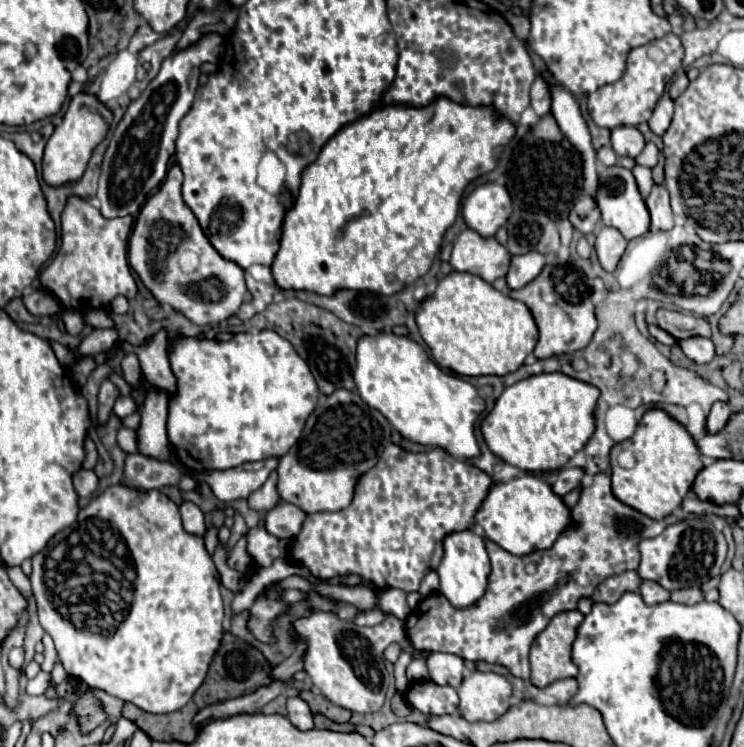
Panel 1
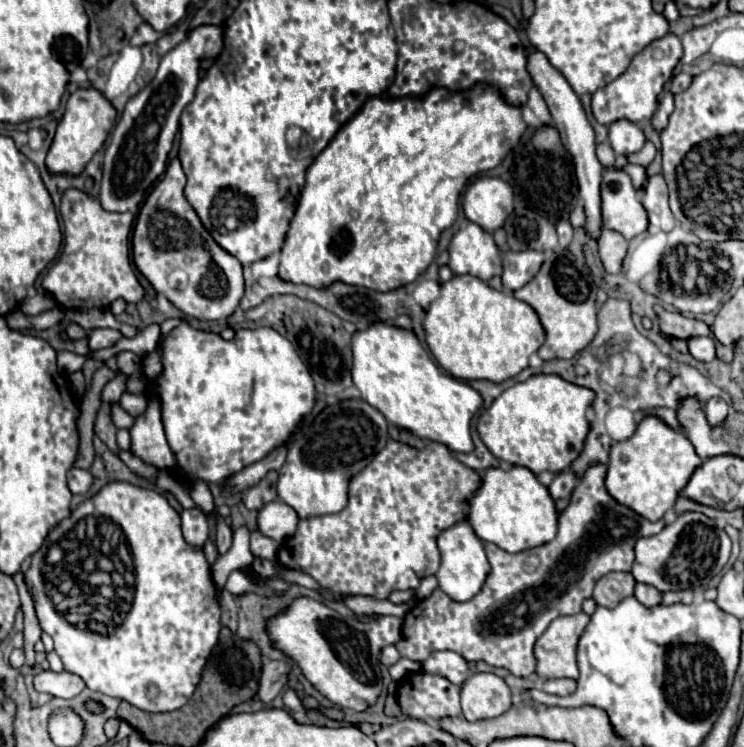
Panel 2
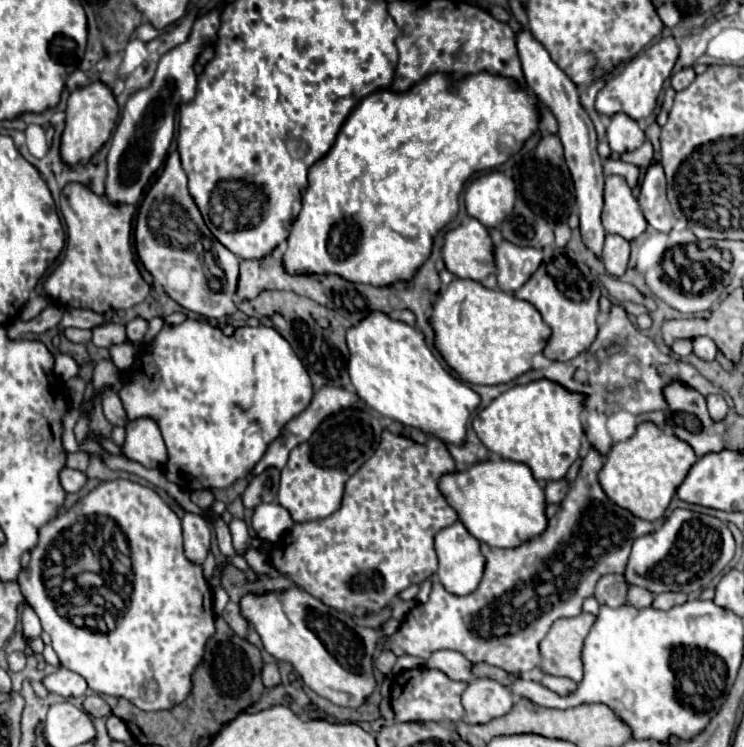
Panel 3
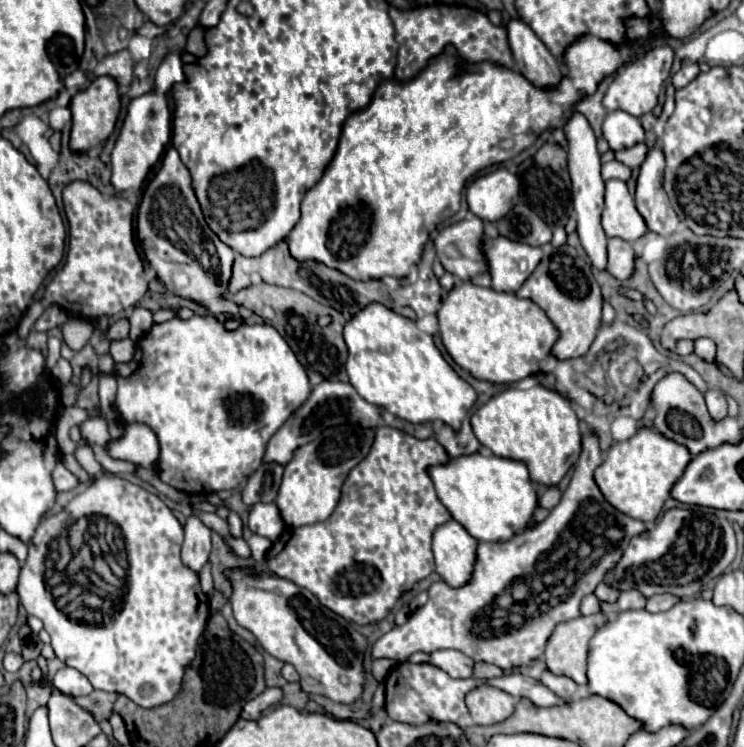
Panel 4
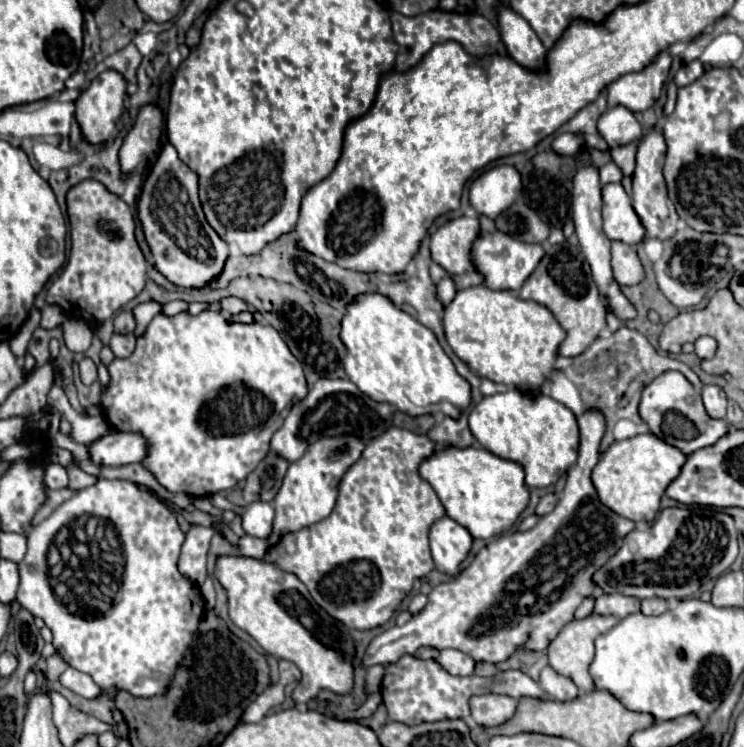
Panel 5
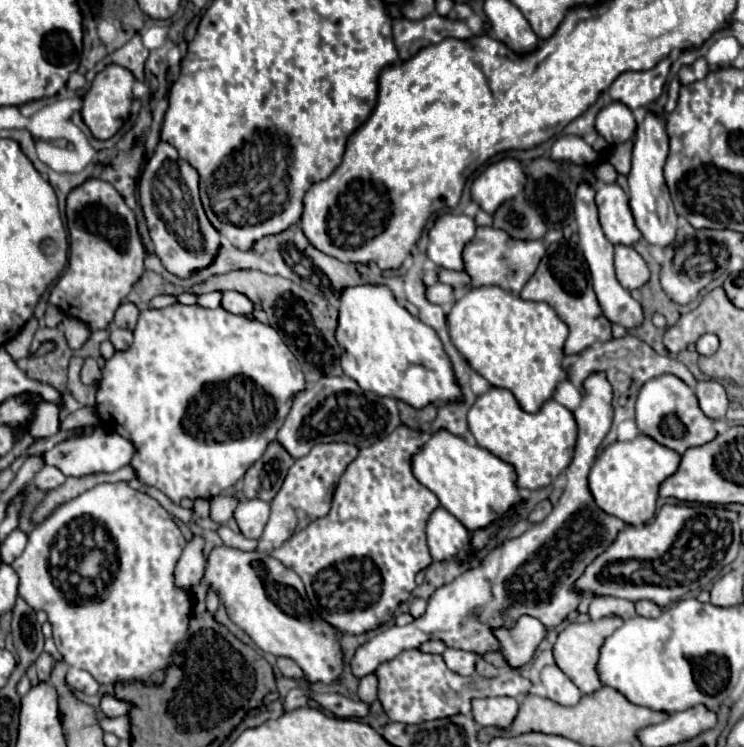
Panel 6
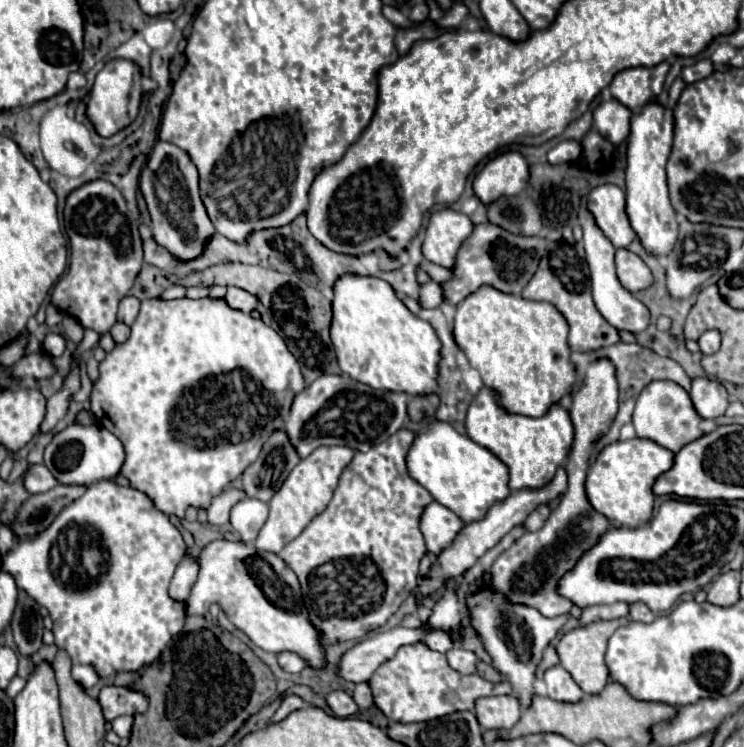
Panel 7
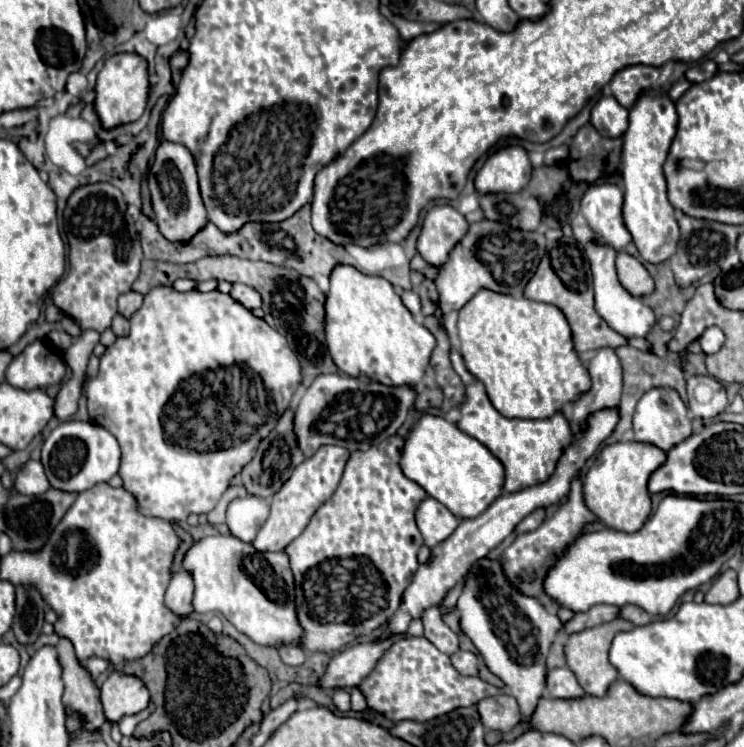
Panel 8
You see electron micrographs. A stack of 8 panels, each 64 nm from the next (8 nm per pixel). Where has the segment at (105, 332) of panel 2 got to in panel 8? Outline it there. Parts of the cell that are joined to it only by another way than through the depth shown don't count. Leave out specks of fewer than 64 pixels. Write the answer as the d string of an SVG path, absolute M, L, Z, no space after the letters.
M126 292L124 296L120 296L120 300L118 300L118 312L120 314L124 314L126 318L130 318L130 314L132 312L136 312L140 306L142 306L142 298L144 296L140 296L140 292Z

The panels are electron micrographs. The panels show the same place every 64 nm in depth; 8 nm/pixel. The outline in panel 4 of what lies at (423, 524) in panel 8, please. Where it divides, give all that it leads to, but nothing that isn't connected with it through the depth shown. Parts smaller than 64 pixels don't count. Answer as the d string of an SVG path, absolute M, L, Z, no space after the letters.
M448 520L434 530L432 552L436 572L444 582L458 588L470 580L478 542L456 520Z

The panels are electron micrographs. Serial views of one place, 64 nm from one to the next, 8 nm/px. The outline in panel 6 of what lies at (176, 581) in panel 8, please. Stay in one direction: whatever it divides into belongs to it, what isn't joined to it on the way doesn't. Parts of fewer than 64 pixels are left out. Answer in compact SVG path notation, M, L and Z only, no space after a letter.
M194 538L192 542L186 544L174 572L174 584L180 590L190 590L190 586L196 586L204 574L206 568L206 558L202 554L204 540Z

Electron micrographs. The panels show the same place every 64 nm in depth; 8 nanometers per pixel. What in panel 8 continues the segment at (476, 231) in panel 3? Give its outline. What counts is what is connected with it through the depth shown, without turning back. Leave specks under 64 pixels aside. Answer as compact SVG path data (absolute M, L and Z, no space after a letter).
M448 204L434 206L424 216L416 248L428 264L438 266L446 262L450 250L466 234L466 230L468 222L456 208Z

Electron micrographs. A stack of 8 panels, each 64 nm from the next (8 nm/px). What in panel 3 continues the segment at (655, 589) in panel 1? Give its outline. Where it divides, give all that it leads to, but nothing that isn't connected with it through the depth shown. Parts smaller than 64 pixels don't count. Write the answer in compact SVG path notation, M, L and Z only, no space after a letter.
M630 586L624 604L632 604L634 608L646 608L652 604L652 594L640 586Z

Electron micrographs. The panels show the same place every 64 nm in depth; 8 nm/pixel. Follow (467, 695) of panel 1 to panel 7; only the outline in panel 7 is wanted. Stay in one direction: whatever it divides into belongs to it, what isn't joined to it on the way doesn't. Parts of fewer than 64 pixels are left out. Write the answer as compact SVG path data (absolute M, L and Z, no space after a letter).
M510 696L476 700L476 718L486 730L510 730L520 720L520 702Z

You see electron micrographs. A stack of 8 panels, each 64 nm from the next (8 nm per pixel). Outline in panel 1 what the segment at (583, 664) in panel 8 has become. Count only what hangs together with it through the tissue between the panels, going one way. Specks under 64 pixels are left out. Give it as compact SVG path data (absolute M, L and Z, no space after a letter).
M578 610L560 612L552 618L548 628L542 630L536 636L536 640L530 648L530 666L532 666L532 676L530 678L532 678L534 686L542 688L542 686L548 686L554 680L574 678L578 674L578 668L572 662L572 644L576 640L576 628L582 624L582 620L584 620L584 614L578 612Z

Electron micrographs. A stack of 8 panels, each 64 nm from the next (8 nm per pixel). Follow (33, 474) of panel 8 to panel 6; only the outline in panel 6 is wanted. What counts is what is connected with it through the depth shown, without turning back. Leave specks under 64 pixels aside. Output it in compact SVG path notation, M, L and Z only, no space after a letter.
M42 466L42 468L34 474L32 484L34 484L38 490L52 490L52 488L58 488L60 484L64 484L64 480L66 480L66 476L64 476L58 468Z

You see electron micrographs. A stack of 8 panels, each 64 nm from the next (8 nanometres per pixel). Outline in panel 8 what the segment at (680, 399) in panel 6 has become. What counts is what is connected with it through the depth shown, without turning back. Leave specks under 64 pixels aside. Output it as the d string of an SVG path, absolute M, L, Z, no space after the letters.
M652 388L648 390L634 412L634 434L636 434L636 442L642 444L652 444L660 450L670 450L674 444L682 442L684 438L688 438L692 432L690 428L690 418L688 418L688 408L684 406L684 402L680 400L680 396L674 390L668 388Z

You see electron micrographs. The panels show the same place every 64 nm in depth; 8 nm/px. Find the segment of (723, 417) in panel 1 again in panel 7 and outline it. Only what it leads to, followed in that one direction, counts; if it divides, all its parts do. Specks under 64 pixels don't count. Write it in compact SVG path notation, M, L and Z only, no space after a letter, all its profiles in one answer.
M694 378L690 400L702 418L718 418L728 408L726 388L714 378Z

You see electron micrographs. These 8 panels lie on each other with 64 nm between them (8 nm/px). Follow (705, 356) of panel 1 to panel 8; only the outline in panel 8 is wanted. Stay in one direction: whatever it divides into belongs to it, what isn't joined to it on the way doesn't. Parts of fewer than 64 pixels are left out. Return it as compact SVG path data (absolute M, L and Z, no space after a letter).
M712 326L712 328L706 328L706 330L704 330L704 334L700 336L698 342L700 342L700 346L702 346L702 350L704 350L706 354L714 354L714 352L718 352L718 350L724 346L726 336L724 336L724 332L722 332L720 328Z

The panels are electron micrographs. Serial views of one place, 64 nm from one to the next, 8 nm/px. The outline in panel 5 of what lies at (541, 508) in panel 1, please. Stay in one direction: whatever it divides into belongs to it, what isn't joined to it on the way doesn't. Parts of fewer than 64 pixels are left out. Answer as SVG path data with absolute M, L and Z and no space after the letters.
M436 444L434 452L420 462L418 472L438 494L446 514L462 524L474 538L486 540L508 530L528 504L524 470L516 462L498 458L480 446L460 448L454 444Z

